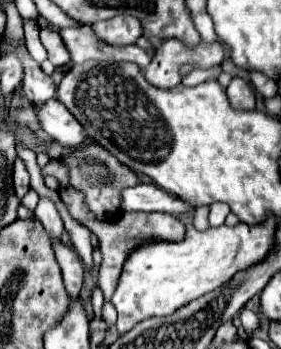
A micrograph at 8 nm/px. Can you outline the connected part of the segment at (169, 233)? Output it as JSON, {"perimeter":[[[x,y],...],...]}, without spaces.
{"perimeter":[[[52,159],[46,167],[44,167],[44,175],[52,175],[60,181],[60,197],[62,201],[68,205],[68,211],[70,215],[80,221],[82,225],[86,225],[90,231],[94,231],[94,235],[98,237],[100,241],[100,251],[102,251],[102,263],[100,263],[100,271],[98,271],[98,287],[102,289],[104,293],[104,301],[110,301],[114,291],[116,291],[116,285],[118,285],[118,279],[122,275],[122,267],[124,267],[124,261],[128,259],[128,255],[132,251],[136,251],[138,247],[146,245],[146,243],[152,243],[152,241],[168,241],[168,243],[178,243],[184,239],[184,233],[186,233],[186,227],[170,213],[138,213],[138,211],[132,211],[132,213],[124,213],[116,219],[116,223],[98,223],[98,219],[94,219],[94,215],[90,215],[90,211],[86,211],[86,207],[82,207],[82,195],[78,195],[78,191],[74,191],[66,179],[68,179],[68,171],[66,171],[66,165]]]}

